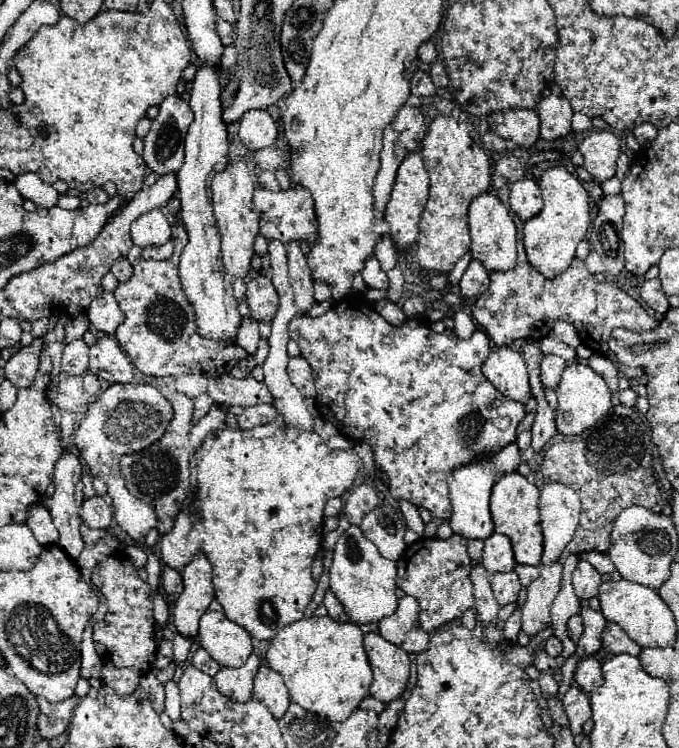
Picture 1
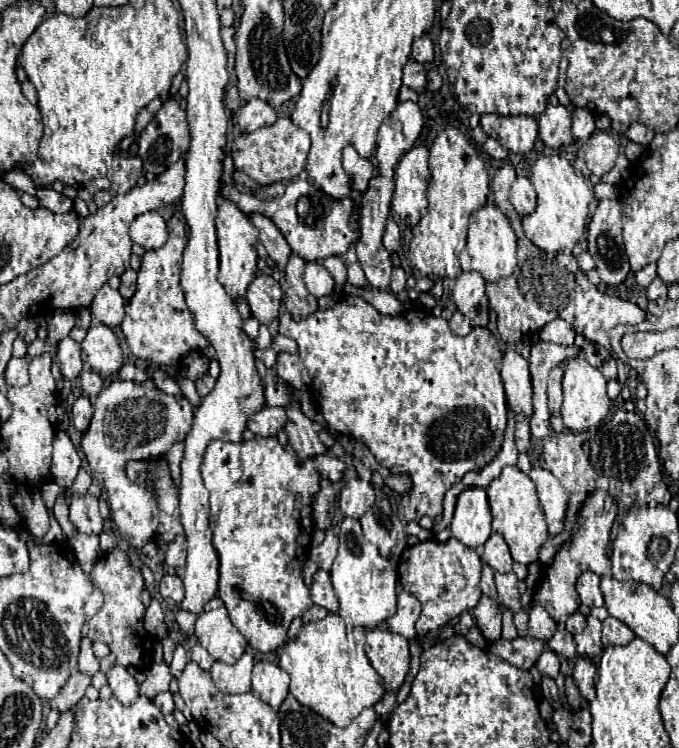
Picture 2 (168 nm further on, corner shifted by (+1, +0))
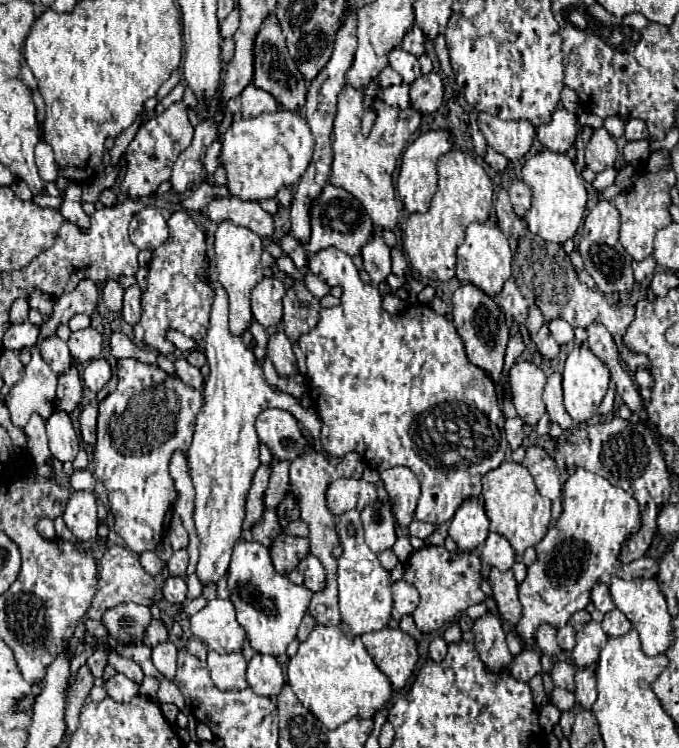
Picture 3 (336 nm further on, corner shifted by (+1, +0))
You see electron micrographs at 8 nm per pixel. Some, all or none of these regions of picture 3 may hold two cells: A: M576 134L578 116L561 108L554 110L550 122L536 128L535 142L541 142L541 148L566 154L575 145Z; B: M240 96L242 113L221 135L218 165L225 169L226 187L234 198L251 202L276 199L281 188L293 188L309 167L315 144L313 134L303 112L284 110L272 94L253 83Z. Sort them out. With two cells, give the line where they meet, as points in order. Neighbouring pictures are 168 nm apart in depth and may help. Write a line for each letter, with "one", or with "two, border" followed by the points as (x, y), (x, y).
A: one
B: two, border (279, 107), (272, 111), (259, 113), (253, 117), (240, 116)

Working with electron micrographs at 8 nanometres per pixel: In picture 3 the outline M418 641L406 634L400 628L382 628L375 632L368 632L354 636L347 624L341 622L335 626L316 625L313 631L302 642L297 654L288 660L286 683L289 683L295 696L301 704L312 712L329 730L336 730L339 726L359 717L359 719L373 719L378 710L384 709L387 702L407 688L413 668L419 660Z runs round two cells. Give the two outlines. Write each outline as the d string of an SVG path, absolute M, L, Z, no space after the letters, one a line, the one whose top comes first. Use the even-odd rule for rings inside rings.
M343 621L335 626L316 625L297 654L288 660L286 674L286 683L301 704L329 730L336 730L351 718L373 719L396 694L389 678L367 653L361 637L354 636Z
M382 628L361 635L361 641L379 670L389 678L396 693L407 688L418 663L418 641L400 628Z

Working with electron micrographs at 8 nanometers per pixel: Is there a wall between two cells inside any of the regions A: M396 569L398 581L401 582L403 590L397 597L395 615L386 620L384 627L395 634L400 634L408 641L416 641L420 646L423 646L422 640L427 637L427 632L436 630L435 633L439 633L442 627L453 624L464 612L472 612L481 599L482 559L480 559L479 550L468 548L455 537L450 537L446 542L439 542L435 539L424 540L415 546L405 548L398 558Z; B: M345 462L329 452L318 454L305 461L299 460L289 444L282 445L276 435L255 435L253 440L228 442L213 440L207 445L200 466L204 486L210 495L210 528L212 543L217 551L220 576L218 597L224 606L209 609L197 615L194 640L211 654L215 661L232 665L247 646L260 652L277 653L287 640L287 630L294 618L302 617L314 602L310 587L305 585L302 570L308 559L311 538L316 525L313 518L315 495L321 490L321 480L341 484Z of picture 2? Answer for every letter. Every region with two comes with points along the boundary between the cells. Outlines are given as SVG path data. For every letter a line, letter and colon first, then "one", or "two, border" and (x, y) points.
A: two, border (403, 590), (408, 591), (421, 606), (420, 614), (414, 623), (414, 627), (423, 637)
B: two, border (224, 605), (228, 618), (245, 638), (248, 645)

